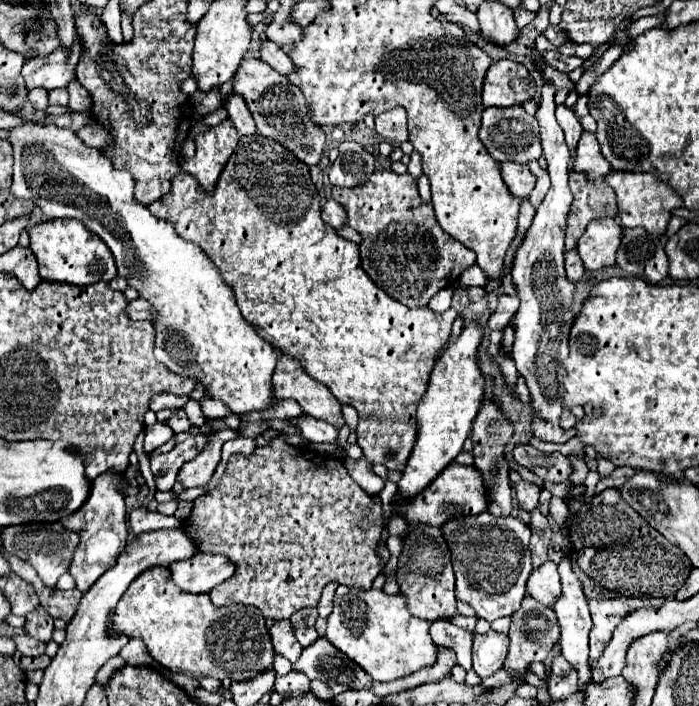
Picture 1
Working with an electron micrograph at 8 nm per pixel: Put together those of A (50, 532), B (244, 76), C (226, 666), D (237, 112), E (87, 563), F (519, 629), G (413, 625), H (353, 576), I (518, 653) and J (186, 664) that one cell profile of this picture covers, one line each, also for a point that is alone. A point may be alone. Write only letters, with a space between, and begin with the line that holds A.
A
B
C J
D
E
F I
G
H

